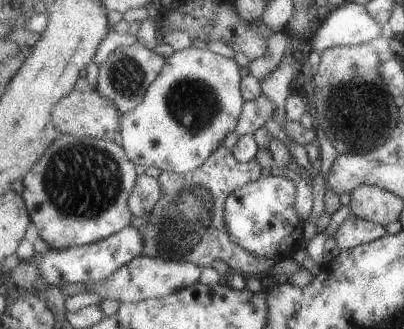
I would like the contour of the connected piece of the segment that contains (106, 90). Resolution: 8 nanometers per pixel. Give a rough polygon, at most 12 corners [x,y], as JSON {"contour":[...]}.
{"contour":[[136,43],[99,66],[95,89],[120,116],[143,103],[165,57]]}

